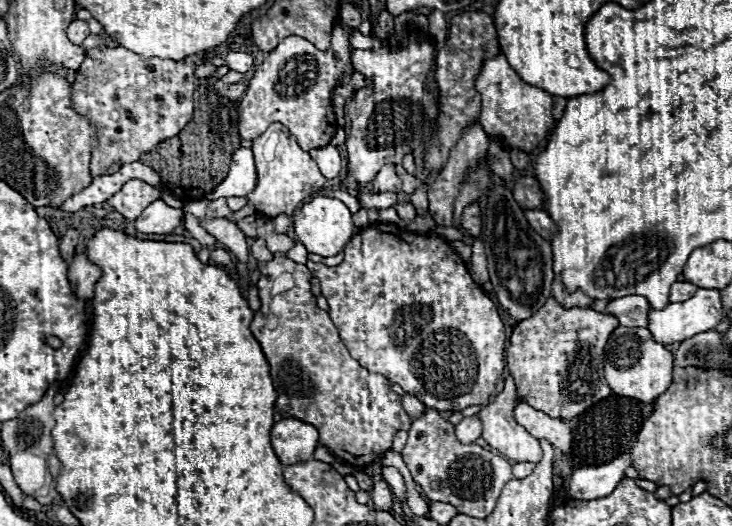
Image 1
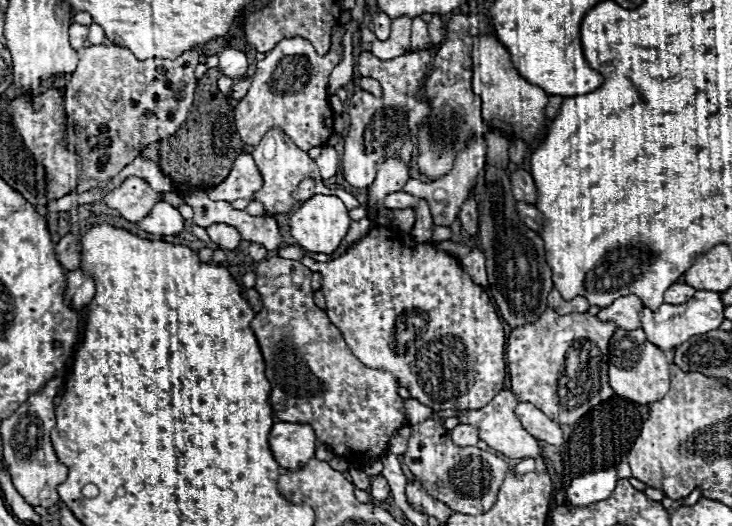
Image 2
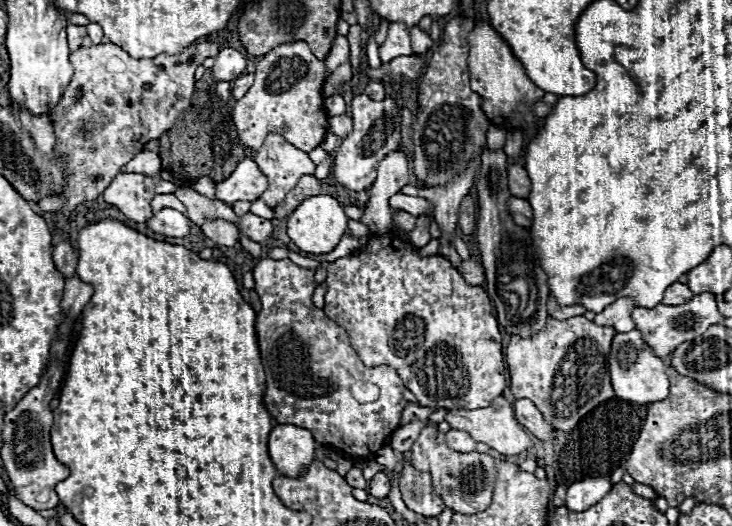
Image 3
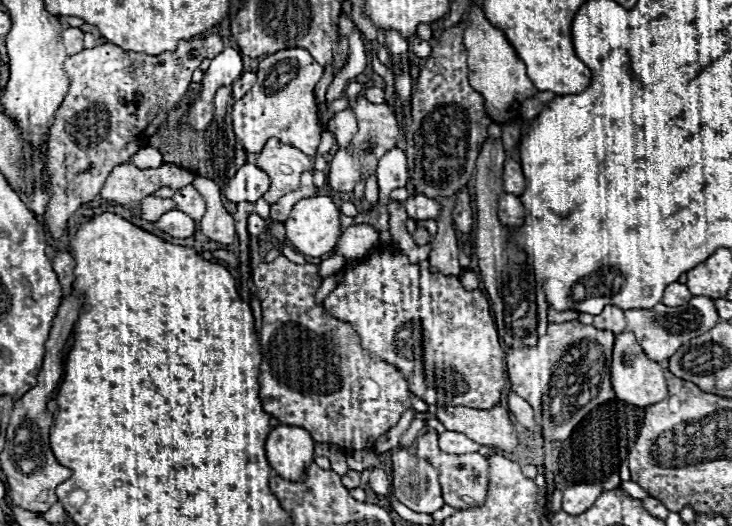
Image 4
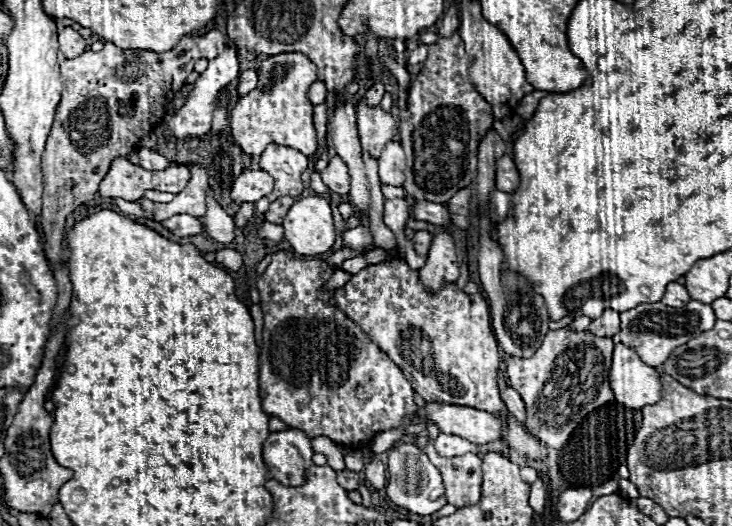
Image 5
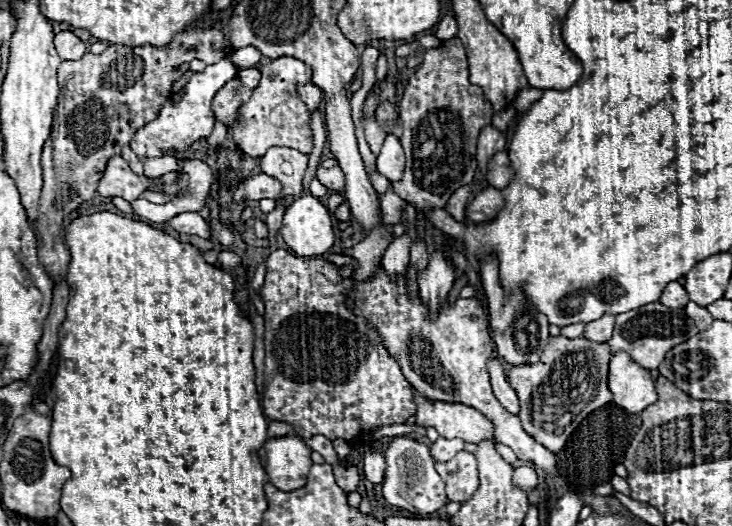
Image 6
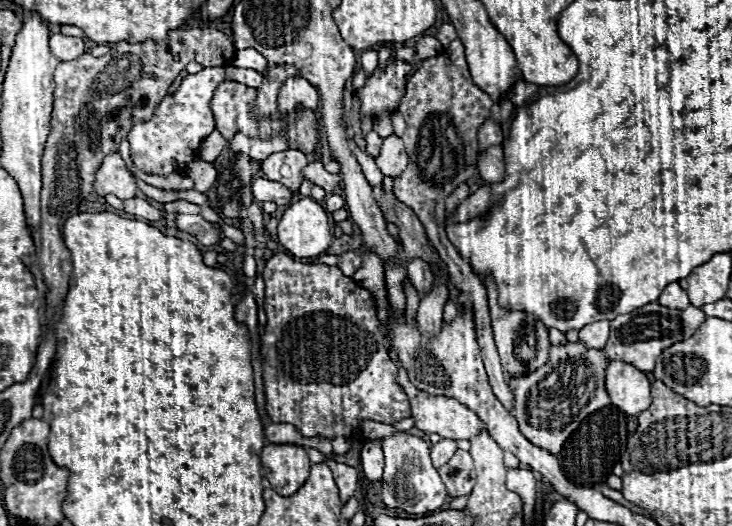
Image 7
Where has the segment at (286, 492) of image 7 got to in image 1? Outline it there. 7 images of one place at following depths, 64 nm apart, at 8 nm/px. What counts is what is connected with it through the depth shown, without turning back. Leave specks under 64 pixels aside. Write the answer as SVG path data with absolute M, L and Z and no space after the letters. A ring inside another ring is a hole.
M282 418L272 426L270 440L284 466L306 462L318 446L318 430L296 418Z

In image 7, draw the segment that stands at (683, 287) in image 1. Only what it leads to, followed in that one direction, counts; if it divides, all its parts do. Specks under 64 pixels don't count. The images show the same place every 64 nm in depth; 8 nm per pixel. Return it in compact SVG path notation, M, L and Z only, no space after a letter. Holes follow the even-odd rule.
M674 282L674 284L668 284L668 286L664 288L664 292L660 294L658 302L660 302L662 306L670 308L670 310L684 310L684 308L690 304L688 294L686 294L676 282Z

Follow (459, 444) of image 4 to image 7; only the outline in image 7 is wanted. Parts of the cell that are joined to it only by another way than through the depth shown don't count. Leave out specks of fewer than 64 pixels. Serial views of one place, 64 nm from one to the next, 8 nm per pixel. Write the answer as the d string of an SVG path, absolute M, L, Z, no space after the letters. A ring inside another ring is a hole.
M442 438L440 442L432 444L430 448L430 456L432 456L432 464L438 468L442 464L446 464L452 456L454 456L454 450L458 450L458 444L454 440L446 440Z

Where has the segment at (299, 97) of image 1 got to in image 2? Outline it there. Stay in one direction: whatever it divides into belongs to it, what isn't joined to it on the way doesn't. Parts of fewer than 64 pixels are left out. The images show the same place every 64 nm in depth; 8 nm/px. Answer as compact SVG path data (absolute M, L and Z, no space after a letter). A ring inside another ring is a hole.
M336 26L334 42L326 56L316 54L316 50L304 38L284 38L266 54L264 60L258 62L250 90L234 110L238 134L246 144L258 144L274 126L282 128L302 150L328 142L328 138L334 134L334 112L328 104L328 80L332 70L342 60L342 38L344 34Z

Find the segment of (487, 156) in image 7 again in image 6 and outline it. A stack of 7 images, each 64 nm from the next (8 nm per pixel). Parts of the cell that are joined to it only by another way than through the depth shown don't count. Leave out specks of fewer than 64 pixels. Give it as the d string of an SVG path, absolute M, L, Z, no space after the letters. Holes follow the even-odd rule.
M498 152L494 154L494 158L490 160L488 164L488 184L494 186L494 188L506 188L514 178L514 170L510 168L510 160L508 160L508 154L506 152Z

